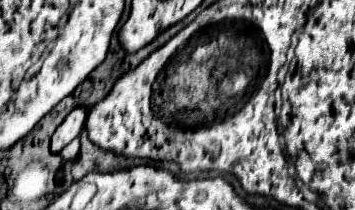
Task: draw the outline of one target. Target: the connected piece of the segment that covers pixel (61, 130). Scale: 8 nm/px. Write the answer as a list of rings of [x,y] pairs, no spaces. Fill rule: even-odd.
[[[75,108],[65,118],[65,122],[55,130],[55,134],[51,138],[51,152],[59,154],[73,138],[77,138],[81,134],[83,124],[85,124],[85,110],[83,108]]]

